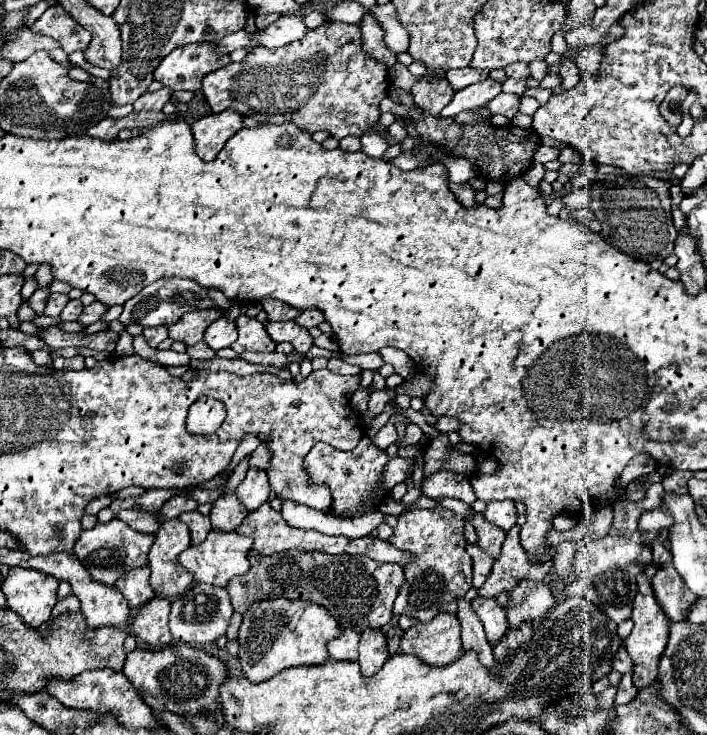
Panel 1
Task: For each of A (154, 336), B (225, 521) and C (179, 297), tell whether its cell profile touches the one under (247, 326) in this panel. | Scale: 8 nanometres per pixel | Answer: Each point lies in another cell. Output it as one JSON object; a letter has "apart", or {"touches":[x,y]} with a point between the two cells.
{"A":"apart","B":"apart","C":"apart"}

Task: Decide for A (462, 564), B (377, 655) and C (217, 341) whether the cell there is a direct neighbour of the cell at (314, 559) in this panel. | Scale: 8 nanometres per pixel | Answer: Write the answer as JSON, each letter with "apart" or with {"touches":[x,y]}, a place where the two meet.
{"A":{"touches":[399,590]},"B":{"touches":[371,628]},"C":"apart"}

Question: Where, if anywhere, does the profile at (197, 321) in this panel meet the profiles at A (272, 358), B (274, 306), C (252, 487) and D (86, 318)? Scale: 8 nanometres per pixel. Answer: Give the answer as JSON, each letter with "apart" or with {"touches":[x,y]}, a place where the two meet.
{"A":"apart","B":"apart","C":"apart","D":"apart"}

